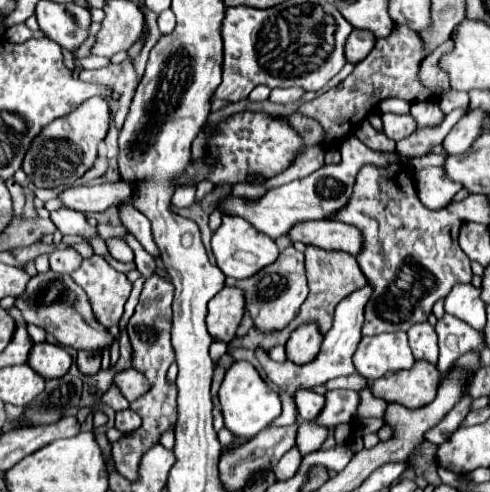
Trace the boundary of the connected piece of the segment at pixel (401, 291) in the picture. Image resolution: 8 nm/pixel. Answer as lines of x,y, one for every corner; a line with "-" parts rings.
394,162
386,168
376,168
372,164
366,164
356,174
354,194
344,210
336,214
336,220
354,224
364,234
364,250
360,252
358,264
364,272
366,280
372,284
372,296
364,308
364,326
362,336
374,336
382,332
400,332
408,330
412,326
412,312
418,308
426,316
424,310
424,298
430,294
430,312
432,306
444,298
456,284
468,284
472,280
470,260
458,246
458,230
460,230
460,206
468,202
450,202
448,206
440,210
426,208
414,188
412,170
408,164

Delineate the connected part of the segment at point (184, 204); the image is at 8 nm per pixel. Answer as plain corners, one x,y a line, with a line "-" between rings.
184,186
184,190
176,190
174,196
172,196
172,206
174,208
188,208
194,204
194,192
196,192
196,186

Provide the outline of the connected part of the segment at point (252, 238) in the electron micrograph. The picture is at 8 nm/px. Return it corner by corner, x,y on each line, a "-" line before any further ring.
224,216
220,228
212,236
212,252
216,256
216,266
230,278
248,278
260,272
264,266
272,264
278,258
278,246
266,234
260,234
248,220
242,216

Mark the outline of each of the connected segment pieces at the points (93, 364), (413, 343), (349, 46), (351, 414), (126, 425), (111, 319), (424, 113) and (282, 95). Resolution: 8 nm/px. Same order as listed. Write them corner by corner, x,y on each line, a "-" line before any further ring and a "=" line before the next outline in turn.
82,350
82,352
78,352
76,364
84,376
94,376
100,370
100,360
102,360
100,354
88,354
=
428,322
412,326
408,330
408,342
416,360
426,360
430,364
438,362
438,336
=
354,30
346,42
346,62
350,64
358,64
362,58
366,58
374,46
376,38
372,34
368,34
366,30
=
330,390
326,394
326,406
316,418
316,424
336,428
340,424
350,424
356,420
356,410
360,396
354,390
=
128,408
128,410
122,410
122,412
116,412
116,428
118,428
120,432
132,432
132,430
136,430
140,424
142,424
140,416
134,414
130,408
=
92,256
74,270
72,280
88,294
92,310
104,326
116,326
124,314
124,304
132,292
126,274
116,272
102,256
=
412,104
410,114
416,118
418,126
438,126
444,120
444,114
432,110
432,104
=
274,88
270,94
270,100
286,104
286,102
298,100
302,94
304,94
304,90
300,90
300,88

